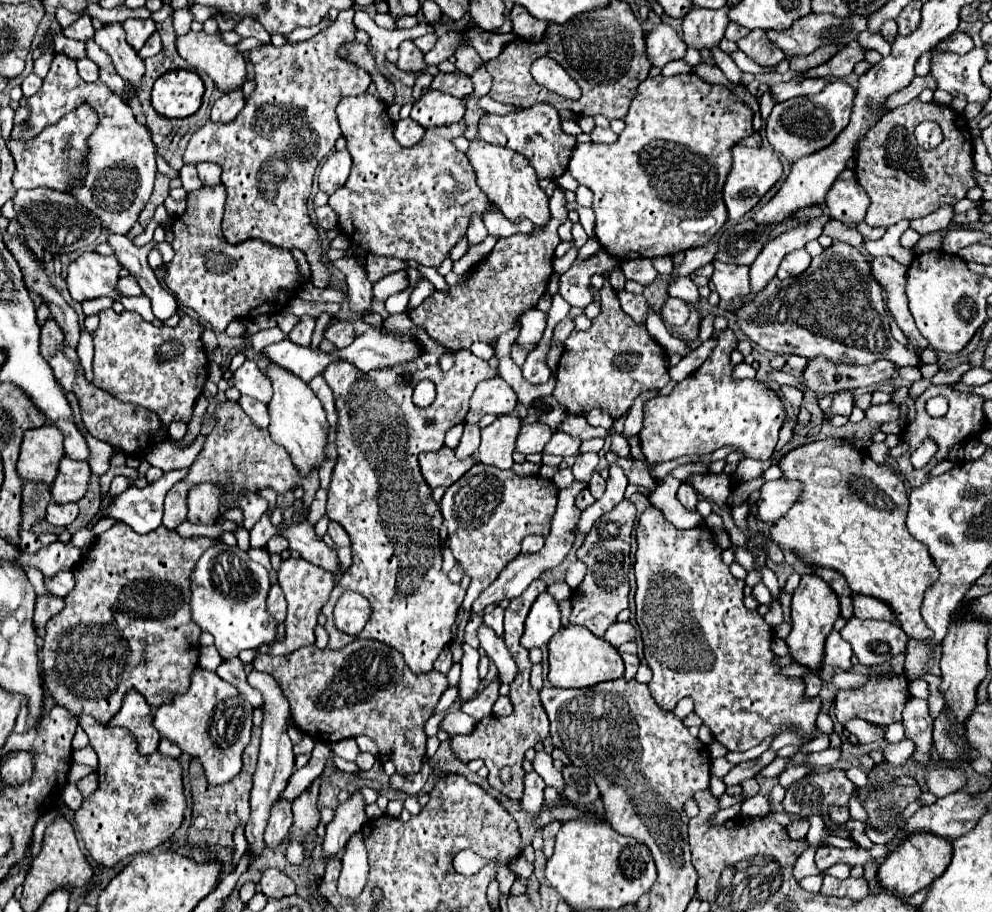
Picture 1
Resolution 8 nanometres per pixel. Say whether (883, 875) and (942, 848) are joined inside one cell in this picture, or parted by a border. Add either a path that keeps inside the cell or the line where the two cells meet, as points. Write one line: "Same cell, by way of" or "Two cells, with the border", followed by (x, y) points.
Same cell, by way of (907, 871)

